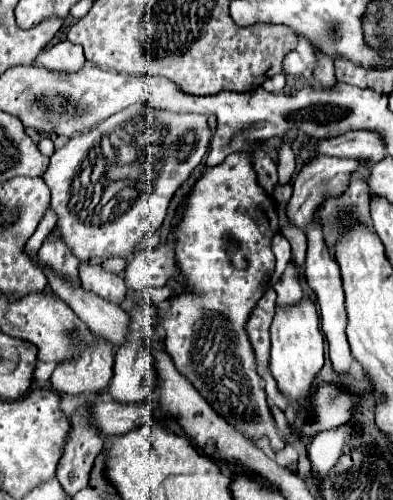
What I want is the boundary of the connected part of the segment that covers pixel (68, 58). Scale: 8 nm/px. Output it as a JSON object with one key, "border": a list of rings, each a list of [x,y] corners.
{"border":[[[61,41],[53,45],[51,49],[45,49],[39,55],[39,63],[49,71],[65,71],[65,73],[77,73],[85,65],[83,49],[71,41]]]}

